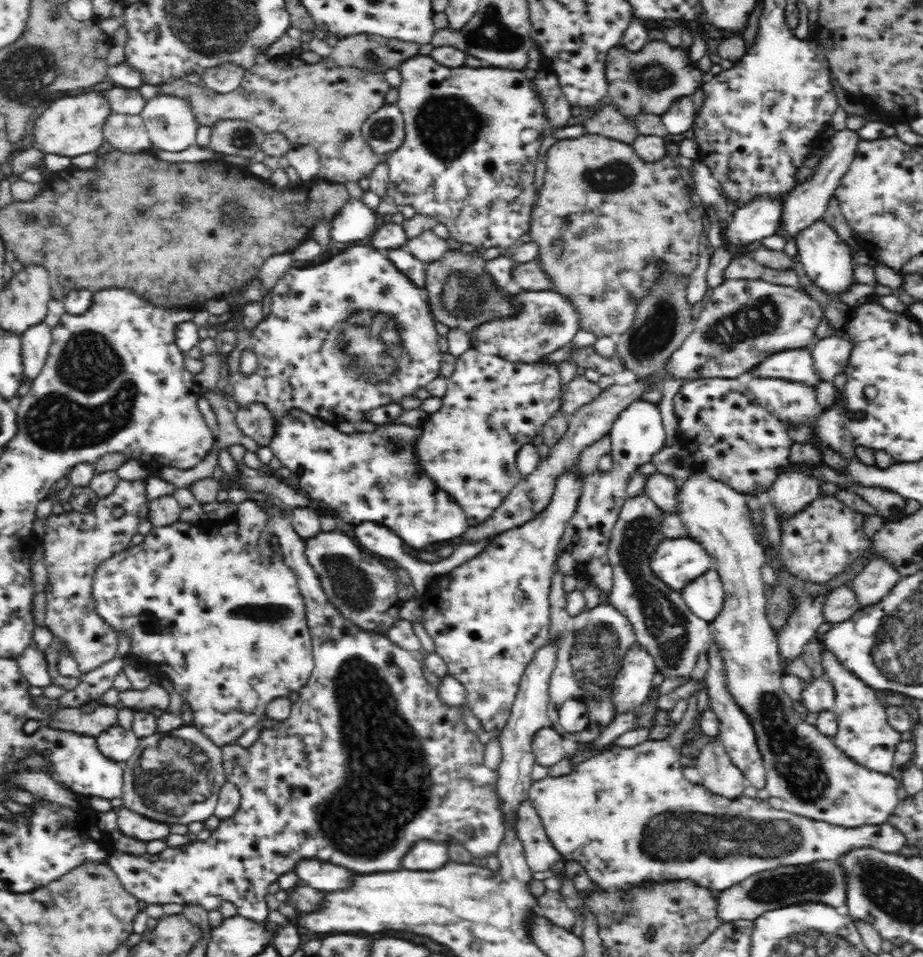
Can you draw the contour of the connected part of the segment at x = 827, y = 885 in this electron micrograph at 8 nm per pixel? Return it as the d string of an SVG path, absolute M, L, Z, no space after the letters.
M818 862L807 866L786 866L774 870L762 871L748 876L738 885L715 892L716 912L715 917L723 922L738 919L755 920L766 910L774 910L780 906L788 906L794 902L826 902L831 906L844 909L845 894L842 884L840 868L834 862Z

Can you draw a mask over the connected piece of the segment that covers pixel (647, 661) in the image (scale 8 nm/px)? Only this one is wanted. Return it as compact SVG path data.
M638 641L627 648L622 667L614 684L614 701L618 712L633 709L647 700L657 672L655 658Z

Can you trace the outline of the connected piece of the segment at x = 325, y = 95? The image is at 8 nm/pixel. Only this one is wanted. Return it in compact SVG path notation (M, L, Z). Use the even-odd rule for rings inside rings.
M286 56L266 61L245 71L239 85L224 95L200 88L184 79L157 85L156 94L181 98L187 103L198 125L212 126L218 119L242 119L255 123L266 132L284 133L295 146L312 144L320 151L319 177L330 183L343 184L367 177L379 162L378 155L364 142L359 128L369 114L385 104L385 94L390 88L384 74L368 74L350 67L340 68L333 64L330 57L317 63L305 63L299 57Z

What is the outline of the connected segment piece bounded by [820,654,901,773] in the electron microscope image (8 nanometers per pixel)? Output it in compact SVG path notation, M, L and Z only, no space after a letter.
M824 654L822 666L825 673L821 680L829 684L834 691L833 712L837 727L830 736L831 741L854 762L862 765L868 770L888 773L893 767L893 758L896 747L901 741L900 733L894 730L887 719L885 703L876 696L874 689L862 682L859 678L853 677L848 670L840 666L833 657Z

